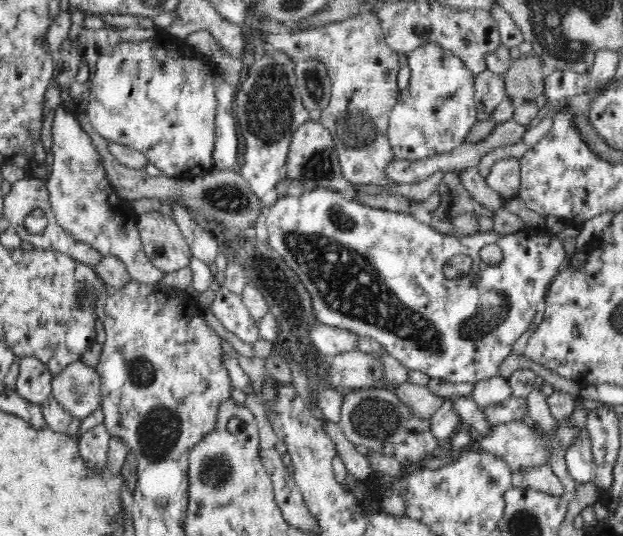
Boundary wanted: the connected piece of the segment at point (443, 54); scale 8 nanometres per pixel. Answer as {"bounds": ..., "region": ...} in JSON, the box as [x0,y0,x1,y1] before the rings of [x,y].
{"bounds":[387,43,477,160],"region":[[[421,43],[420,47],[405,55],[408,60],[407,66],[412,69],[410,85],[406,89],[406,91],[410,91],[410,95],[399,93],[396,103],[389,113],[387,130],[387,137],[395,157],[406,160],[422,160],[454,150],[455,147],[465,143],[466,136],[477,122],[474,74],[470,69],[466,69],[466,64],[459,56],[455,56],[453,51],[438,43]]]}

